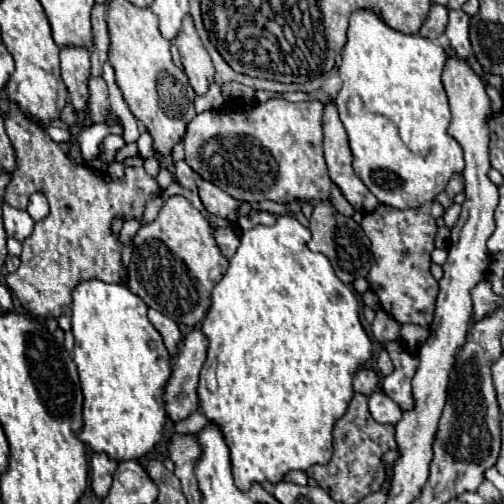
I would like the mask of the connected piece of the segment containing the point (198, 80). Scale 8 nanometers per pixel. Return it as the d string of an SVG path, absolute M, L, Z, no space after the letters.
M189 15L183 19L183 27L177 33L175 41L177 41L179 53L181 53L181 63L183 63L185 75L189 77L193 91L197 95L205 95L209 85L213 83L215 69L213 69L209 53L205 51L205 47L199 41L199 35L197 35Z

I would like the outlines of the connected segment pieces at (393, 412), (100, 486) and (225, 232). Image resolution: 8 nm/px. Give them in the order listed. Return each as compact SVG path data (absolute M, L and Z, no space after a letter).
M375 391L369 397L369 411L377 423L391 423L391 425L395 425L403 415L401 407L397 407L397 403L393 403L393 399L389 399L389 395L385 395L383 391Z
M93 455L93 461L91 461L91 487L93 487L93 493L97 497L105 497L109 493L115 469L117 469L117 463L111 461L107 455Z
M215 229L215 239L217 239L217 245L221 249L221 253L231 259L239 247L239 235L231 229Z

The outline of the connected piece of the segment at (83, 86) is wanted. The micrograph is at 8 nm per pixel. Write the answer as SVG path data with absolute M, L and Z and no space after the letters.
M61 47L61 77L67 85L69 101L77 111L83 111L85 103L89 103L89 75L89 51L83 47Z

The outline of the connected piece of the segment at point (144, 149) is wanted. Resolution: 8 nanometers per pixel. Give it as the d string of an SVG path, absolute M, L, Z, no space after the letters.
M141 129L141 137L139 137L139 141L137 141L137 147L139 147L139 157L141 157L141 159L149 159L149 157L155 155L153 139L151 139L151 135L149 135L147 131L143 131L143 129Z

